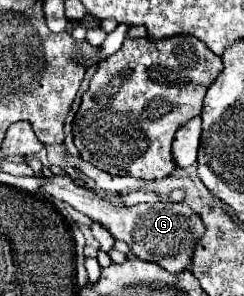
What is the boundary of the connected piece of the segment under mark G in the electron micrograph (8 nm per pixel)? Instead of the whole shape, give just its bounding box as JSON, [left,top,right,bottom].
[40,176,202,274]

